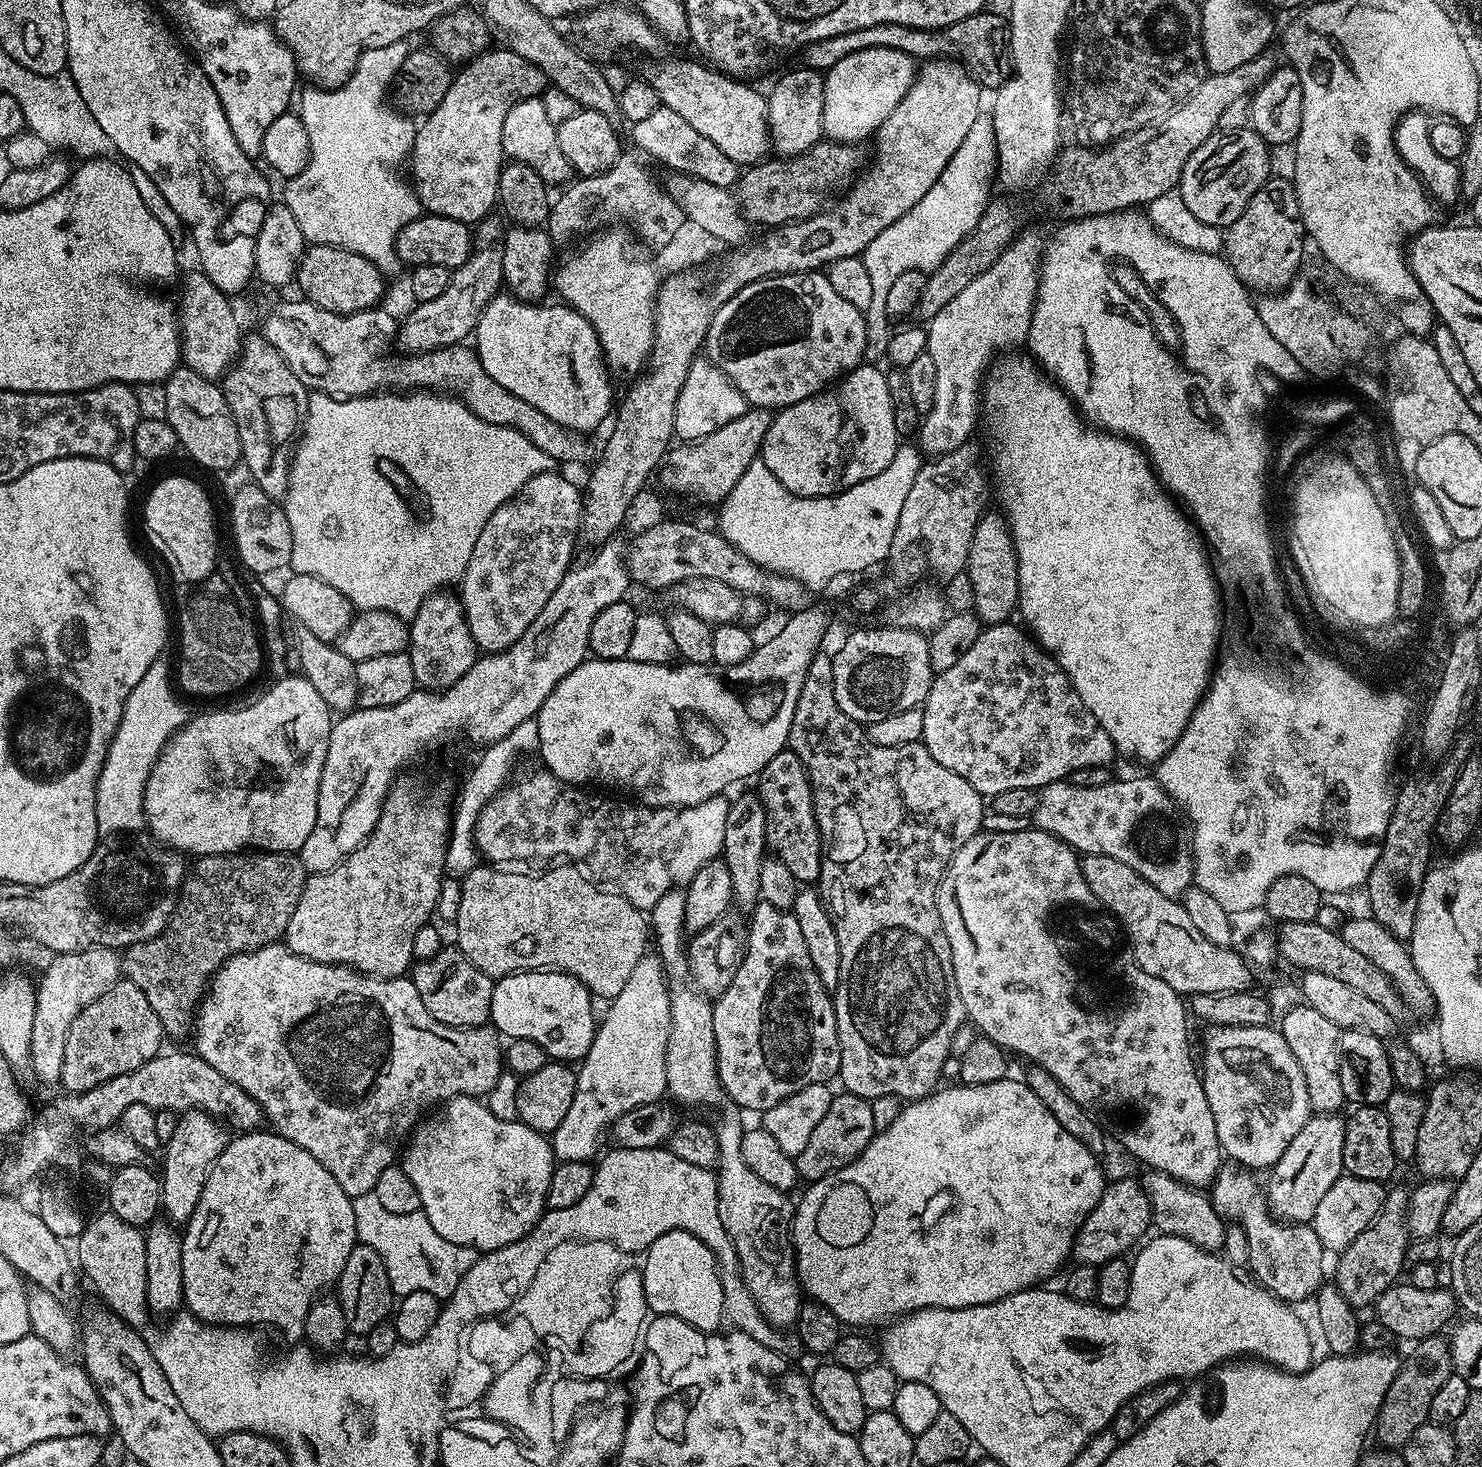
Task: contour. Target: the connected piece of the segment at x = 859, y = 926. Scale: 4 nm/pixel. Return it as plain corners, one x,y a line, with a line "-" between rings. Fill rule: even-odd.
817,654
810,662
810,670
806,670
806,682
802,682
802,694
798,694
798,706
794,706
794,722
790,722
788,748
794,754
798,754
812,787
814,814
822,845
818,891
824,897
824,905
832,916
834,930
838,934
838,947
842,949
840,981
834,990
836,1033
840,1047
838,1080
844,1083
843,1091
853,1092
855,1096
861,1096
863,1100
869,1102
883,1096
896,1096
901,1102
923,1100
925,1096
931,1096
937,1091
941,1083
940,1075
944,1072
944,1063
947,1062
948,1055
952,1052
952,1043
956,1040
955,1032
966,1024
962,994
958,994
958,982
954,982
954,962
950,942
946,938
938,914
936,891
956,851
966,846
966,842
970,842
970,838
974,838
976,833
981,831
980,823
986,813
986,800
961,775
942,766
933,754
930,754
930,750
923,742
902,746
875,744
862,725
857,720
851,720
838,706
832,685
832,656
824,655

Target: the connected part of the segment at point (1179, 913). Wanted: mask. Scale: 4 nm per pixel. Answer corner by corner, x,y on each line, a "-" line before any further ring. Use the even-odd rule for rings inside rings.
1085,855
1082,860
1084,877
1094,894
1124,929
1136,966
1154,978
1162,978
1166,986
1191,998
1198,994
1246,992
1253,987
1253,969
1247,959
1231,947
1214,946
1190,922
1179,899
1154,890
1138,870
1118,862
1118,858

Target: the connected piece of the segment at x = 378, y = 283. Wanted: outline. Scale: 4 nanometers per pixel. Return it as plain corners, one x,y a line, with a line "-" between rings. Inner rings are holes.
313,244
305,247
304,257
296,267
295,283
305,297
320,308
349,316
367,308
377,307
384,296
386,277
374,262
362,258
362,254
347,252
333,244

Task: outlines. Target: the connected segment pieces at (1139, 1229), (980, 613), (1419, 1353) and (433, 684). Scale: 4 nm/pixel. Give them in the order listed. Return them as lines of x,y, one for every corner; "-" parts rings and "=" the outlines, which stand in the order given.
1116,1180
1113,1184
1111,1181
1105,1187
1098,1206
1094,1206
1086,1222
1082,1222
1076,1241
1072,1243
1071,1259
1076,1264
1099,1266
1123,1257
1128,1254
1124,1252
1131,1253
1145,1239
1144,1231
1151,1224
1152,1211
1148,1196
1144,1192
1144,1184
1136,1180
=
985,511
970,542
967,574
974,586
974,611
981,625
1002,624
1013,619
1020,602
1018,558
1008,521
999,511
=
1435,1335
1428,1337
1426,1340
1421,1340
1413,1347
1416,1349
1408,1357
1406,1355
1403,1357
1398,1374
1394,1378
1394,1382
1390,1382
1390,1390
1386,1390
1386,1398
1382,1398
1382,1406
1376,1415
1374,1440
1376,1436
1377,1442
1380,1443
1377,1445
1388,1450
1403,1449
1404,1444
1410,1442
1414,1430
1418,1430
1418,1426
1429,1423
1430,1401
1434,1399
1434,1393
1442,1387
1442,1382
1446,1382
1446,1378
1453,1375
1448,1340
1440,1339
1439,1335
=
441,590
435,592
430,598
426,598
426,602
420,607
418,614
410,621
406,651
414,666
416,687
425,692
445,692
447,688
454,686
458,682
458,678
462,678
462,674
466,674
466,670
470,670
470,666
474,666
478,655
476,643
470,634
468,620
464,616
464,606
460,602
460,597
453,593
451,596
450,593
451,591

